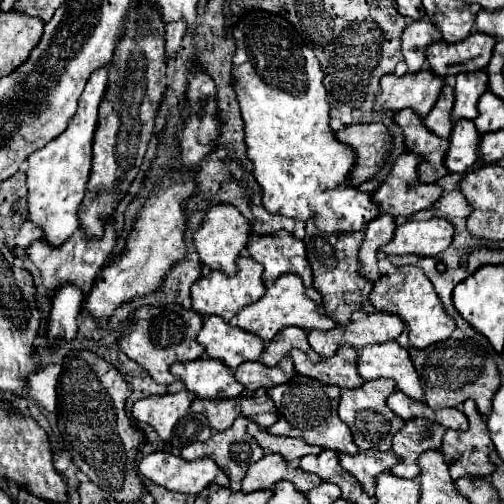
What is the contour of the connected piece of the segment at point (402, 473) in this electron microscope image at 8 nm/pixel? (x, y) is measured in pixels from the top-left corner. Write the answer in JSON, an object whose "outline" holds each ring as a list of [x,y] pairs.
{"outline":[[[425,418],[407,420],[403,430],[393,438],[393,452],[401,458],[391,472],[399,478],[417,478],[419,476],[419,454],[427,450],[437,450],[441,446],[441,438],[445,428],[437,422],[429,422]]]}

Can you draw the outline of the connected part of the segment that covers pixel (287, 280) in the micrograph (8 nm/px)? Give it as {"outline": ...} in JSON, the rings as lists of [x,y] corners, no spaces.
{"outline":[[[283,274],[283,278],[273,282],[273,286],[267,288],[267,292],[263,294],[261,300],[253,302],[251,306],[245,306],[235,316],[235,324],[243,330],[257,334],[259,338],[263,338],[263,342],[271,342],[271,338],[287,326],[297,326],[303,330],[331,330],[337,326],[325,314],[321,294],[315,288],[305,288],[301,278],[295,274]]]}

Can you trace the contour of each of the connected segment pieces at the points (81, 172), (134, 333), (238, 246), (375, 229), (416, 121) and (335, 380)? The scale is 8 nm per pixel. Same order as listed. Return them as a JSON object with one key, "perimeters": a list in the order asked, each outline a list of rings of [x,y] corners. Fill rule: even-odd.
{"perimeters":[[[[109,64],[91,74],[75,116],[63,134],[53,138],[47,146],[33,152],[27,160],[27,218],[43,230],[43,240],[51,248],[59,248],[79,228],[77,208],[85,194],[85,184],[91,172],[91,142],[97,128],[97,108],[107,90]]],[[[169,304],[169,306],[141,306],[135,312],[135,326],[131,330],[131,334],[127,334],[123,340],[119,340],[119,348],[131,358],[135,360],[139,366],[143,366],[151,378],[155,378],[155,382],[159,384],[173,384],[179,382],[177,376],[173,376],[169,372],[169,366],[177,360],[187,362],[187,360],[197,360],[205,354],[203,346],[197,344],[197,334],[203,326],[203,316],[195,310],[185,310],[179,304]]],[[[229,204],[213,206],[213,210],[207,212],[205,222],[201,222],[199,230],[193,234],[201,262],[211,270],[219,270],[223,274],[231,276],[237,274],[237,256],[247,246],[249,232],[251,232],[251,222],[235,206]]],[[[381,214],[365,228],[365,240],[361,244],[359,258],[361,258],[363,276],[369,278],[371,282],[379,280],[381,276],[377,270],[377,252],[393,238],[393,234],[395,234],[395,218],[391,214]]],[[[405,108],[395,114],[395,122],[403,128],[405,134],[405,144],[411,152],[421,154],[423,162],[419,164],[419,178],[421,182],[437,182],[447,174],[445,168],[445,154],[449,142],[435,136],[423,126],[421,116],[417,116],[413,110]]],[[[343,346],[337,350],[333,358],[321,360],[321,362],[311,362],[309,356],[301,350],[293,350],[291,360],[295,364],[297,374],[319,380],[323,384],[333,384],[339,388],[357,388],[363,386],[363,378],[359,376],[357,370],[357,348],[353,346]]]]}

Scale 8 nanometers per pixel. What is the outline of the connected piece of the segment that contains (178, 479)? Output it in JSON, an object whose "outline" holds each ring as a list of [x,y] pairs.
{"outline":[[[153,452],[145,456],[139,464],[139,474],[159,486],[165,486],[167,490],[181,494],[199,494],[209,484],[229,486],[229,478],[211,458],[187,462],[171,452]]]}

